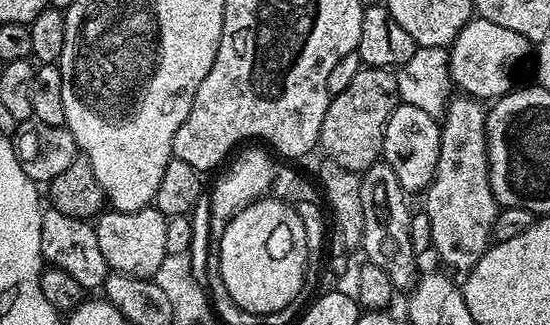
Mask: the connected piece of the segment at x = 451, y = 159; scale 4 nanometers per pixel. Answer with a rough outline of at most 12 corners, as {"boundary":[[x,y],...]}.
{"boundary":[[451,98],[424,192],[431,246],[476,266],[500,204],[490,188],[486,113]]}

